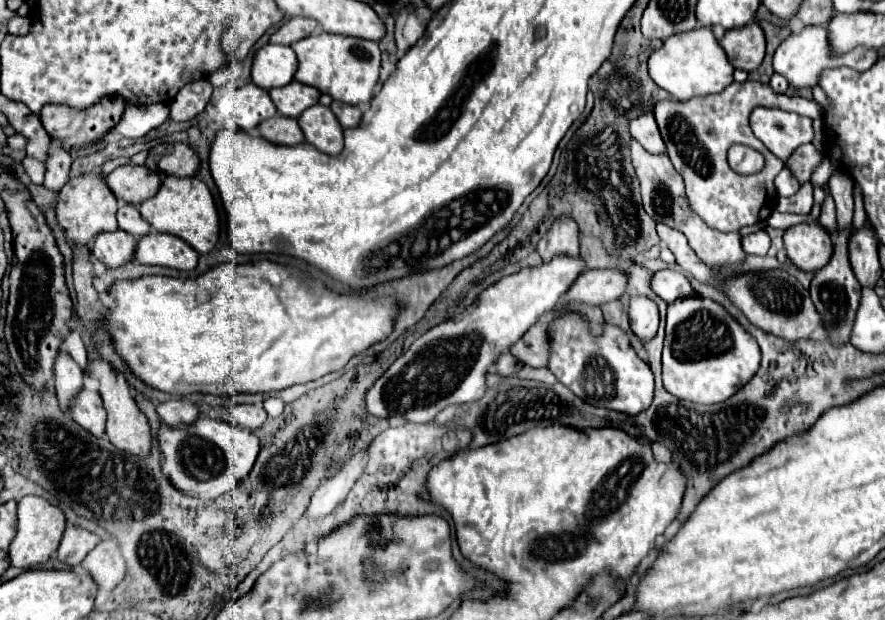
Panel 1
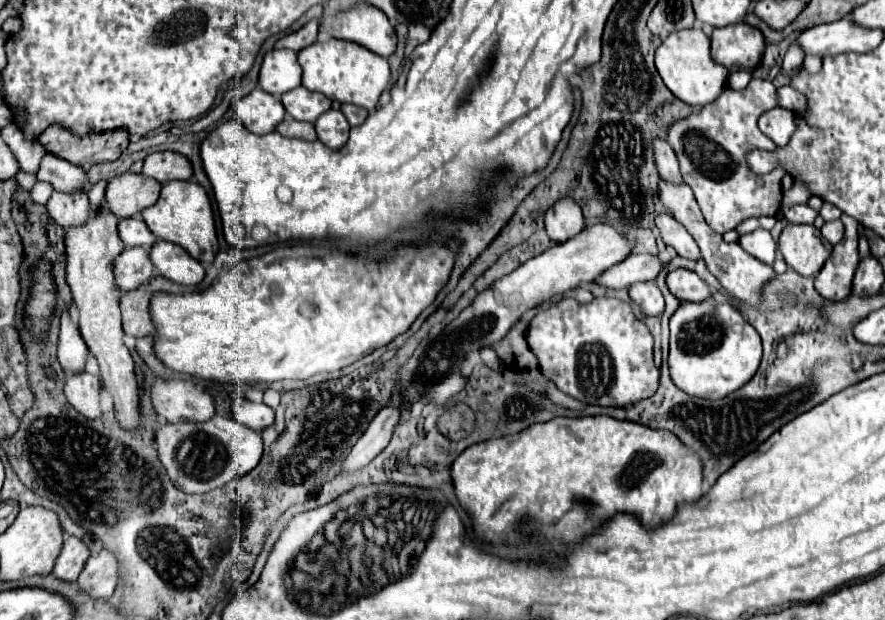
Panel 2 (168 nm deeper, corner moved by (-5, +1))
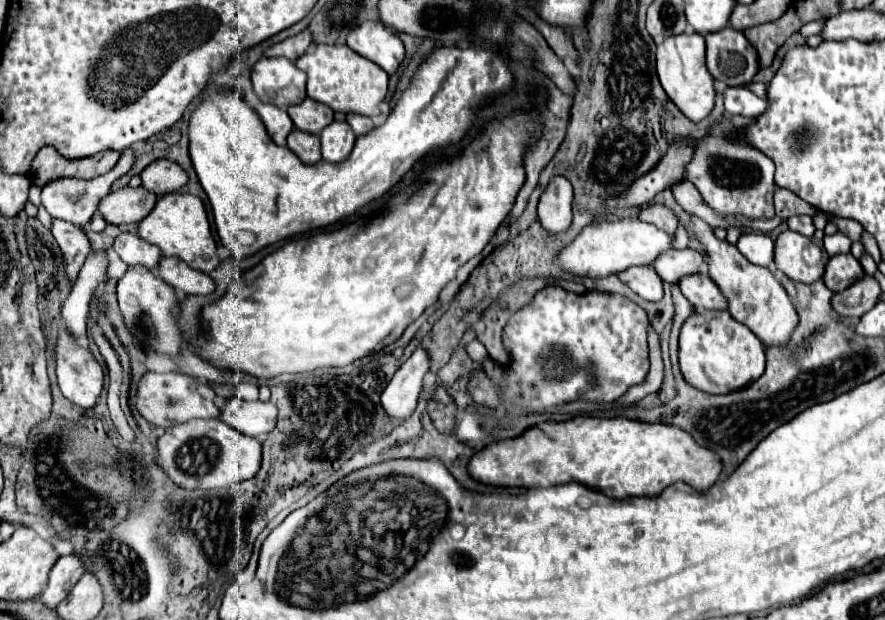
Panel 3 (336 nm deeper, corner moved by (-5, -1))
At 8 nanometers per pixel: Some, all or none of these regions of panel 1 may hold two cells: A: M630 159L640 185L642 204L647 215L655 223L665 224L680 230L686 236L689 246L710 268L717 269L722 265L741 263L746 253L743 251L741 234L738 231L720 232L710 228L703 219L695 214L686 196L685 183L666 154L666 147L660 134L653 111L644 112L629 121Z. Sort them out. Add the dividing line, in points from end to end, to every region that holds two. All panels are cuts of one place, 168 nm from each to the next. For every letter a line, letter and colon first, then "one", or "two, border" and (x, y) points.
A: two, border (630, 137), (648, 151), (665, 152)

